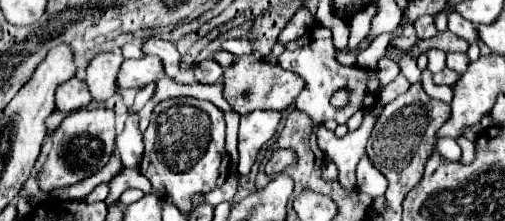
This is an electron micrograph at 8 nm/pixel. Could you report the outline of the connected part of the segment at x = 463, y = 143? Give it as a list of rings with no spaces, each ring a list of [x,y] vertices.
[[[465,137],[457,139],[457,143],[462,150],[460,162],[463,164],[470,164],[475,157],[475,143]]]

